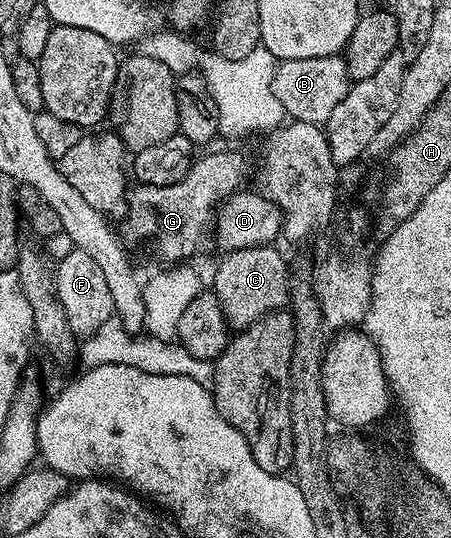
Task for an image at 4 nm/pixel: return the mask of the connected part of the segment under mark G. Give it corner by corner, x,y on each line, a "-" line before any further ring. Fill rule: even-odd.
215,151
212,155
200,154
192,162
191,168
173,185
158,187
148,183
139,183
130,188
125,199
125,218
127,217
127,231
135,239
152,239
155,247
164,255
167,261
177,261
183,250
191,247
204,238
203,230
210,228
213,223
213,212
221,203
244,186
243,178
247,175
247,167
243,159
235,151

